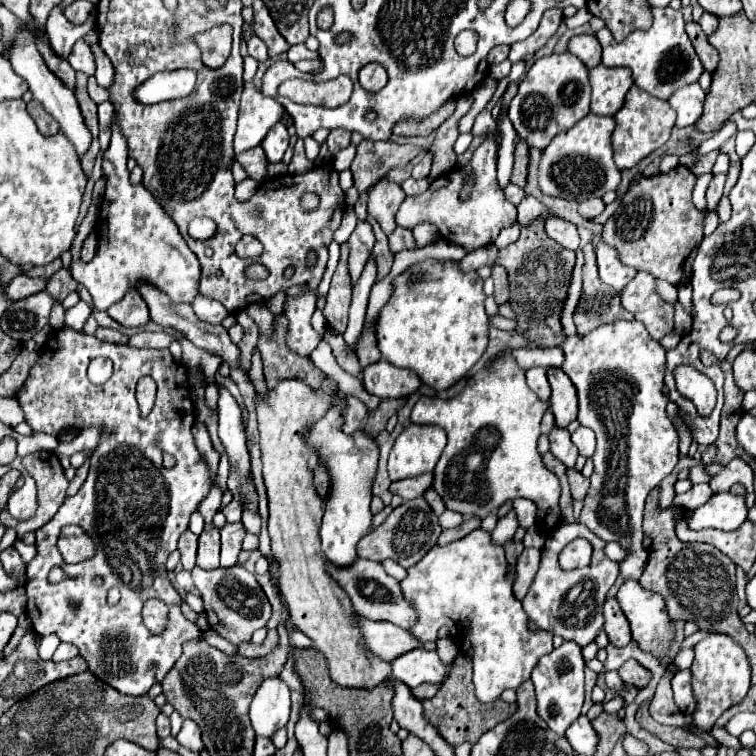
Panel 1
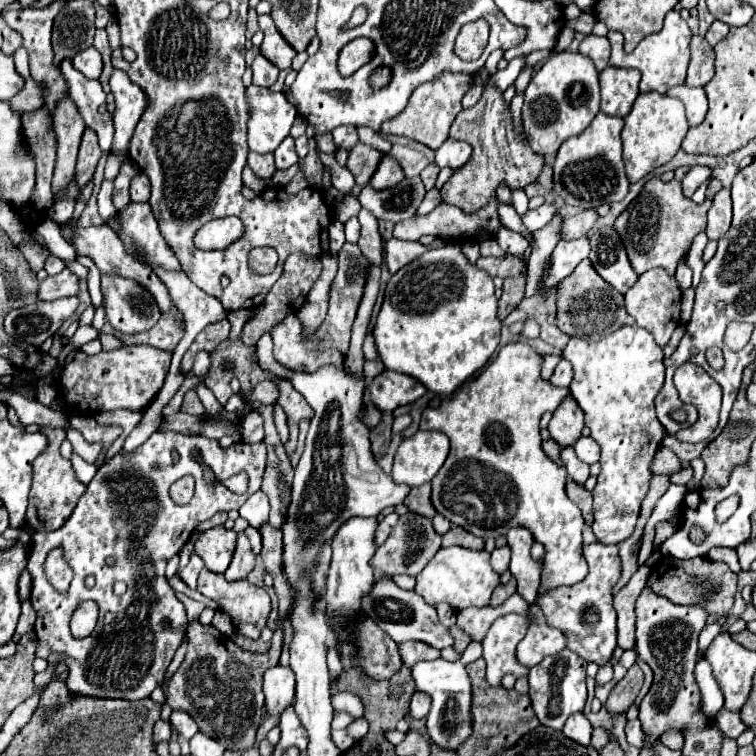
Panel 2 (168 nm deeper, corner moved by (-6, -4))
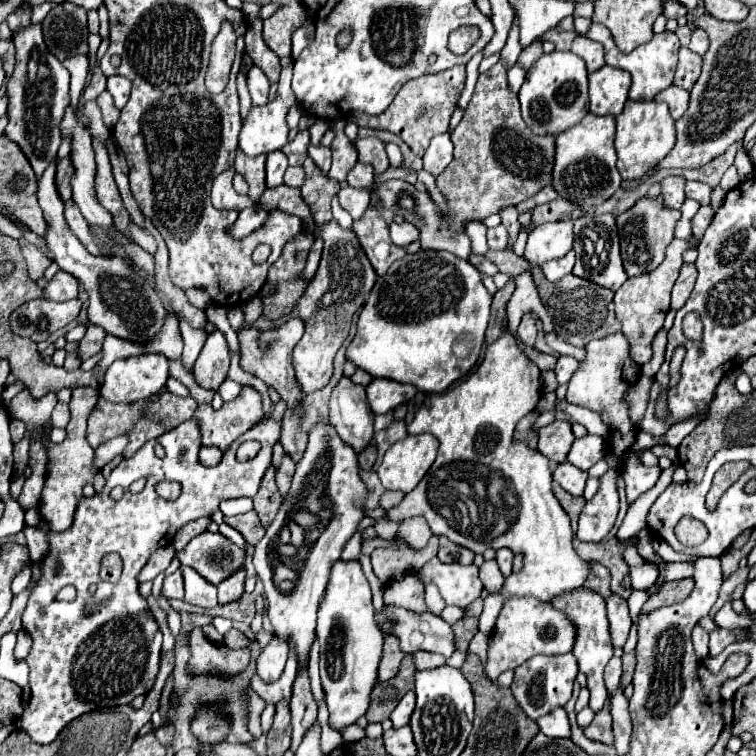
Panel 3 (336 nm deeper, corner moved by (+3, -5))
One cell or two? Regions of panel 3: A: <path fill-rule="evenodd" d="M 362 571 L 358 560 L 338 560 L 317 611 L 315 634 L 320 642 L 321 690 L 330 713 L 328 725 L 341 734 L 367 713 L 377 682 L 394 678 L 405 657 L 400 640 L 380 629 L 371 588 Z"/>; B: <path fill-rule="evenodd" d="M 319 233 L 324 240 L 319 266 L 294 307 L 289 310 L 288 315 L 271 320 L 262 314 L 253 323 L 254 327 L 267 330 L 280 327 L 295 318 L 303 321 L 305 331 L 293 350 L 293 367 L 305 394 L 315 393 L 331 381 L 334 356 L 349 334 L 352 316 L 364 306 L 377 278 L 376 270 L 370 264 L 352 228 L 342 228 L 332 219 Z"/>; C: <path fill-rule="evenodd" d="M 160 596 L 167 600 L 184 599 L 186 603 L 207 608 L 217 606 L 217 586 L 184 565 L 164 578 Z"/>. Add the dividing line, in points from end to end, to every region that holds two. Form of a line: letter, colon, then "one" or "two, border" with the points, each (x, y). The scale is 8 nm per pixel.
A: two, border (385, 634), (382, 657), (377, 671), (378, 680)
B: one
C: two, border (179, 569), (183, 583), (183, 598)

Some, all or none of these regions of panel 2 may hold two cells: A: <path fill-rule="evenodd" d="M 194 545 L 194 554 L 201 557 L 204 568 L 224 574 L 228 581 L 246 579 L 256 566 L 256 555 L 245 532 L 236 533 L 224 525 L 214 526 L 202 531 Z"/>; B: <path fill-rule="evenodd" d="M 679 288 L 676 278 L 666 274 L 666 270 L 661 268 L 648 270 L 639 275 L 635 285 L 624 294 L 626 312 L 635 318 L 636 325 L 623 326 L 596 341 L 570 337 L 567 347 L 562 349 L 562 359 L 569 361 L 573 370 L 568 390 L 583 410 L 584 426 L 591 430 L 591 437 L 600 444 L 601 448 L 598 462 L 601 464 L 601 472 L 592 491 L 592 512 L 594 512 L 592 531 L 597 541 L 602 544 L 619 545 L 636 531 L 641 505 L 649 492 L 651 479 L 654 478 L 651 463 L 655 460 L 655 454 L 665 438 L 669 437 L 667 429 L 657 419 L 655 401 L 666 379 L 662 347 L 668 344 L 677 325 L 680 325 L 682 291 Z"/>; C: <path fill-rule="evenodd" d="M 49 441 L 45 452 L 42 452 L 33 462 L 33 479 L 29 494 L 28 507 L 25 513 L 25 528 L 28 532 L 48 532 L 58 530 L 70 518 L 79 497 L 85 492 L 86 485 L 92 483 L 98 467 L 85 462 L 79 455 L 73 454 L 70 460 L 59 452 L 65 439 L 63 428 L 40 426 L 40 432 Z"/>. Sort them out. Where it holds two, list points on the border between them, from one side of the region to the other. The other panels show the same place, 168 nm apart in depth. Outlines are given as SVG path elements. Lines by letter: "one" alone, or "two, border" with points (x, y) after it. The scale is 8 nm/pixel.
A: two, border (236, 533), (233, 553), (224, 573)
B: two, border (636, 325), (644, 327), (652, 335), (653, 339), (662, 346)
C: two, border (70, 460), (75, 476), (86, 484)

